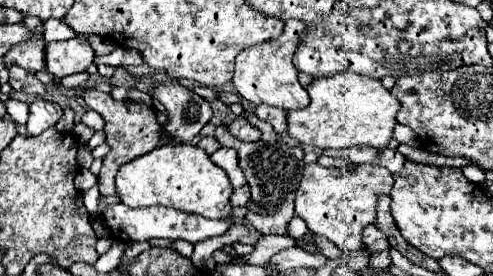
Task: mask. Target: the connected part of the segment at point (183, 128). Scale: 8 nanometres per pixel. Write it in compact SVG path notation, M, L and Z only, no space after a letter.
M178 80L154 82L150 96L166 106L168 124L162 128L162 134L172 134L176 144L190 142L212 118L210 102Z

